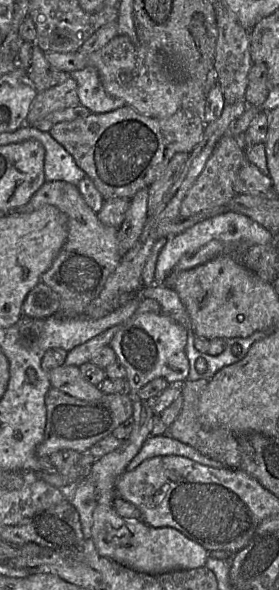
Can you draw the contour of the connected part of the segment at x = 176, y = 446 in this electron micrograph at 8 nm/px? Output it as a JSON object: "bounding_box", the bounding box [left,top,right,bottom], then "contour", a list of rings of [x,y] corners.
{"bounding_box":[126,434,226,471],"contour":[[[164,434],[150,436],[128,464],[126,471],[133,471],[144,461],[161,456],[182,456],[212,468],[226,468],[222,463],[204,456],[195,448]]]}

